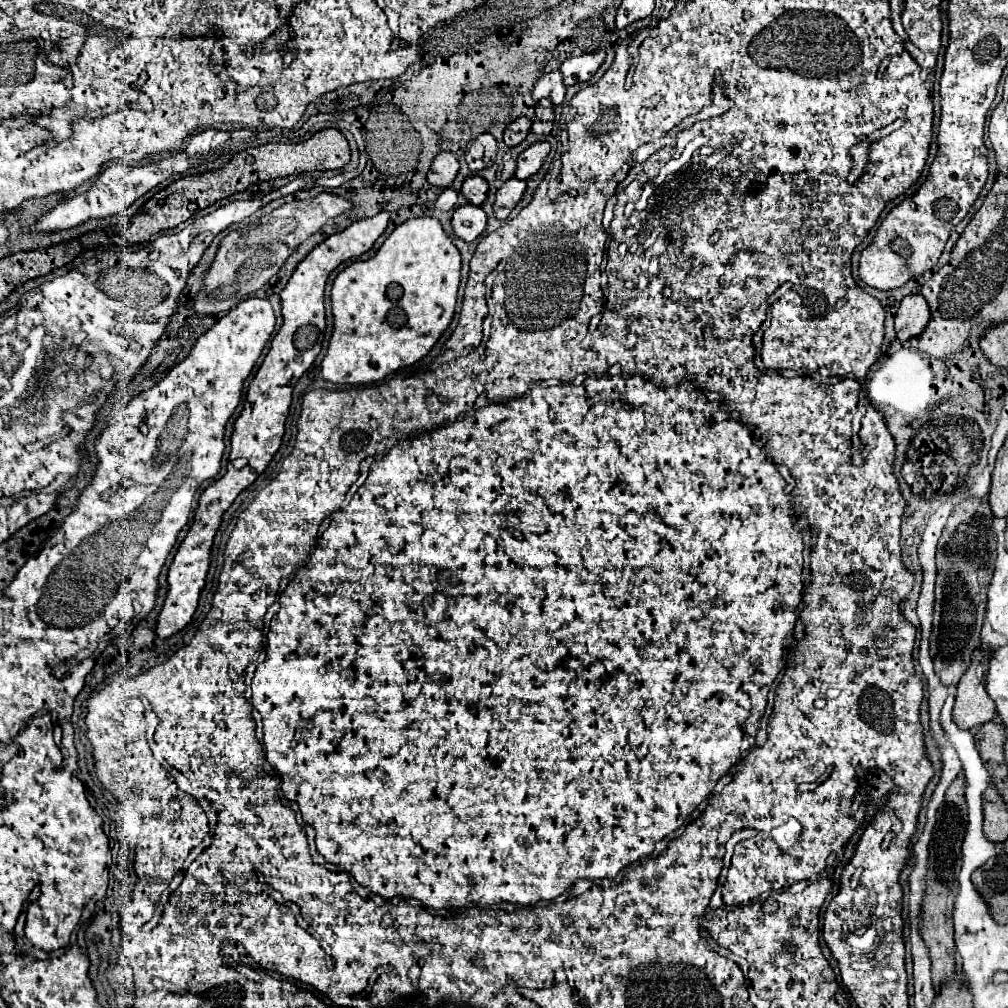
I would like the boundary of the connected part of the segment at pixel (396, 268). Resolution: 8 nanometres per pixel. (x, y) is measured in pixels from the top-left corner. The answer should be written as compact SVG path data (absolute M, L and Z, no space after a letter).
M417 217L401 223L385 239L369 261L355 261L343 269L331 291L335 329L321 363L321 375L335 385L367 385L385 379L389 373L423 359L455 313L455 299L461 281L461 253L435 217Z

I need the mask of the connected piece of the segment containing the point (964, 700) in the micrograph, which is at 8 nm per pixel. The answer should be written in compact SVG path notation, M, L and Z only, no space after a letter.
M979 645L973 651L973 659L965 675L957 685L957 699L953 707L953 719L961 729L977 729L979 725L991 721L997 715L995 701L989 697L985 685L985 675L993 649Z

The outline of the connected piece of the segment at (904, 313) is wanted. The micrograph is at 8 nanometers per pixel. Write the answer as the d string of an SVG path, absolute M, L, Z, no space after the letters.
M907 295L895 315L895 331L901 341L919 337L931 319L931 309L923 295Z

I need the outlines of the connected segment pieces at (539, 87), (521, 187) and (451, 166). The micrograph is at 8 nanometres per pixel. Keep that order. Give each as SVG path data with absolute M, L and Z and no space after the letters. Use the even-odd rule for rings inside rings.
M553 71L553 73L547 73L543 75L537 83L535 83L535 89L533 89L533 99L551 99L555 105L561 105L563 99L565 99L565 83L563 83L563 75L561 71Z
M513 177L513 179L509 179L509 183L505 183L505 187L501 187L497 191L497 199L495 199L495 215L497 215L497 219L505 221L511 215L515 205L521 201L525 189L527 189L527 183Z
M443 151L435 157L431 171L427 173L427 181L435 187L449 187L459 173L459 161L453 153ZM437 183L449 183L449 185L437 185Z

